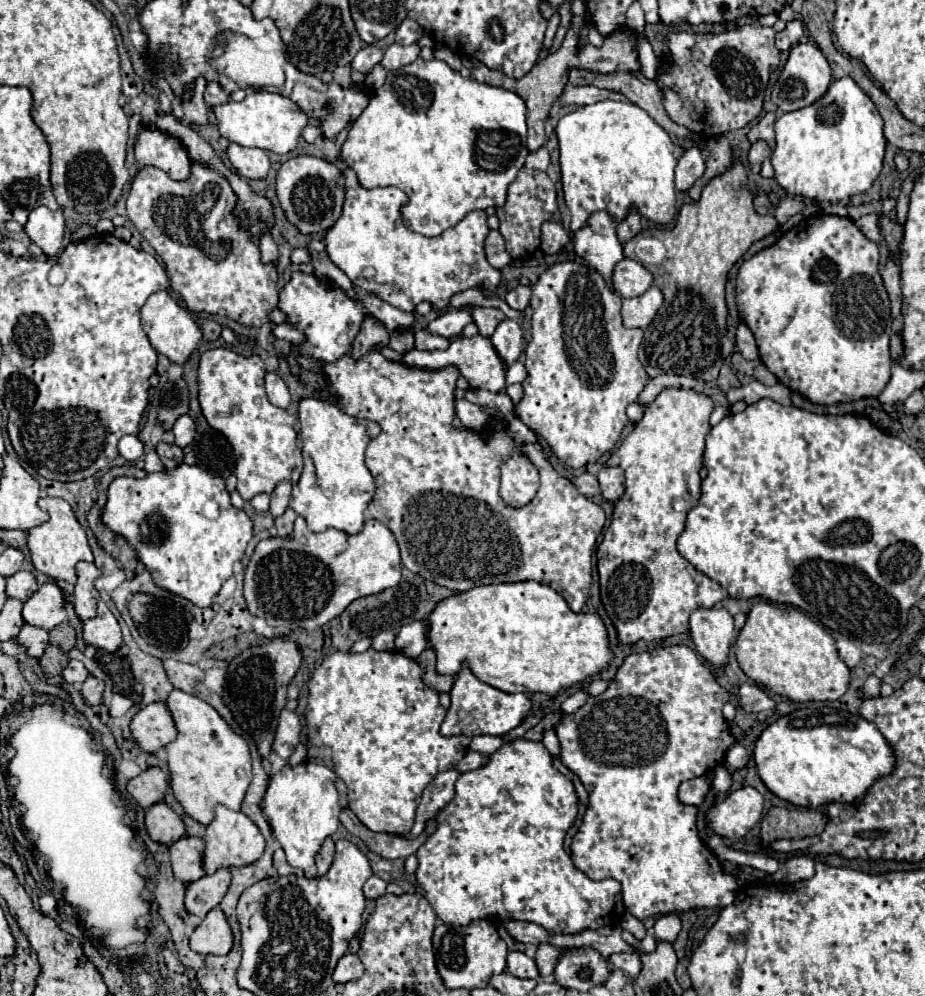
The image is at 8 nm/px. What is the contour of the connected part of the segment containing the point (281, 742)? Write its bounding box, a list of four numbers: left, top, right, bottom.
[272,709,300,759]

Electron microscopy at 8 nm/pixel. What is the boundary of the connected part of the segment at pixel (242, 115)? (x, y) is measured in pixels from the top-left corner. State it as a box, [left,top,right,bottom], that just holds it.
[214,91,308,153]

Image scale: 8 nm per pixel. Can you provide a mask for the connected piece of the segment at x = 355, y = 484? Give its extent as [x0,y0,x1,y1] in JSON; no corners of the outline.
[290,399,382,533]

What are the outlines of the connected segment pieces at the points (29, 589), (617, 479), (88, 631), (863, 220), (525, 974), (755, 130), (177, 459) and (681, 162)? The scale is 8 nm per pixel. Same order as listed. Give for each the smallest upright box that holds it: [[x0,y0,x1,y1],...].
[[6,571,38,601],[598,467,624,503],[84,601,122,653],[854,213,880,241],[506,953,538,979],[748,113,776,152],[156,443,184,469],[676,147,706,191]]

